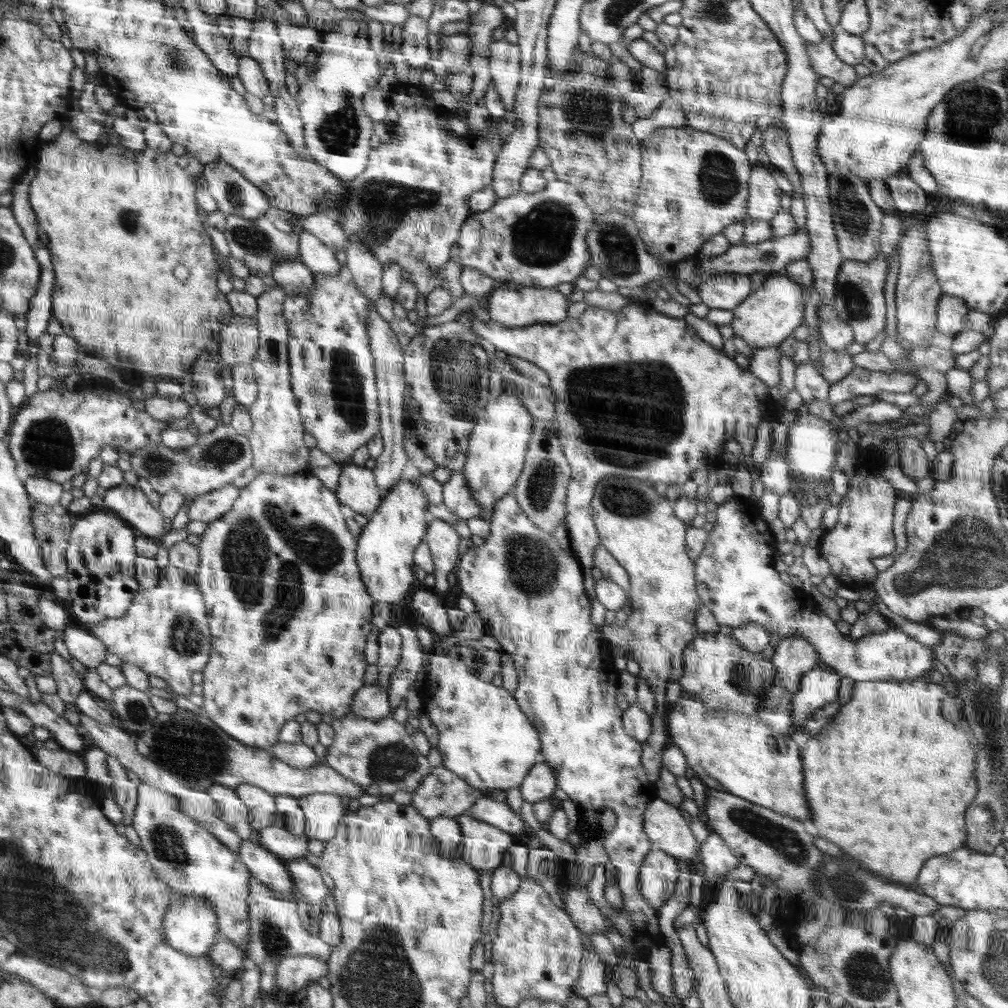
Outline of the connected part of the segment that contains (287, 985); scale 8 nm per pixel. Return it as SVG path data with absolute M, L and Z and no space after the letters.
M314 955L284 957L275 970L276 990L296 992L329 974L327 961Z

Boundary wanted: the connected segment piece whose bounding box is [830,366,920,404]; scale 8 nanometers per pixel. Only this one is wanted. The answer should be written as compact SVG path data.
M855 366L848 376L832 384L830 400L834 404L838 404L856 396L876 395L881 390L907 393L911 392L919 381L920 378L912 373L876 372L869 368Z

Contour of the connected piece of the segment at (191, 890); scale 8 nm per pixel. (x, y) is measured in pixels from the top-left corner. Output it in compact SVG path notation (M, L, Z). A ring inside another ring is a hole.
M149 784L141 786L132 826L142 842L141 849L149 854L151 865L155 868L156 874L159 874L168 886L176 890L178 895L202 897L210 901L219 918L220 930L224 939L230 939L245 954L249 941L248 895L249 880L252 876L239 854L230 850L221 840L214 837L201 822L184 814L176 797Z

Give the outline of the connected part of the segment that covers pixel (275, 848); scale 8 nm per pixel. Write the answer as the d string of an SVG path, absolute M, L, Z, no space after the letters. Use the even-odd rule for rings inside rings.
M272 824L255 832L254 839L281 860L291 861L309 854L310 838L305 833L293 835L285 827L280 828Z

